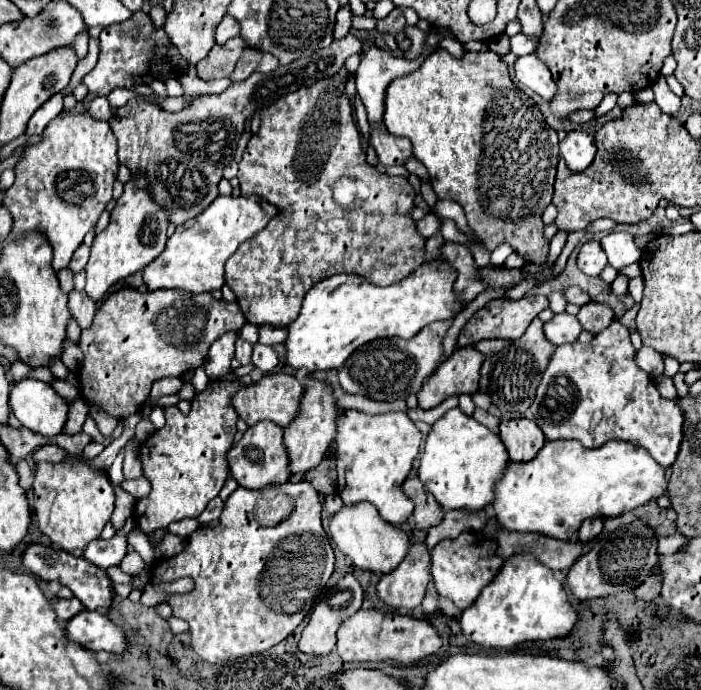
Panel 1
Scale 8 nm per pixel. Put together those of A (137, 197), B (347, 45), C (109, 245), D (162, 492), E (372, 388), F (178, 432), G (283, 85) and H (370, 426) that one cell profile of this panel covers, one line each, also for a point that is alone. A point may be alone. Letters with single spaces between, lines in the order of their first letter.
A C
B G
D F
E
H

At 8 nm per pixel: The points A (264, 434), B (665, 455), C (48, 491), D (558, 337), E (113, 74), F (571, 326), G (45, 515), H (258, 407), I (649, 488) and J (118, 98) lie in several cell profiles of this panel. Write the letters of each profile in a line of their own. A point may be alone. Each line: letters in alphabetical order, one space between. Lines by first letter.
A
B
C G
D F
E
H
I
J

